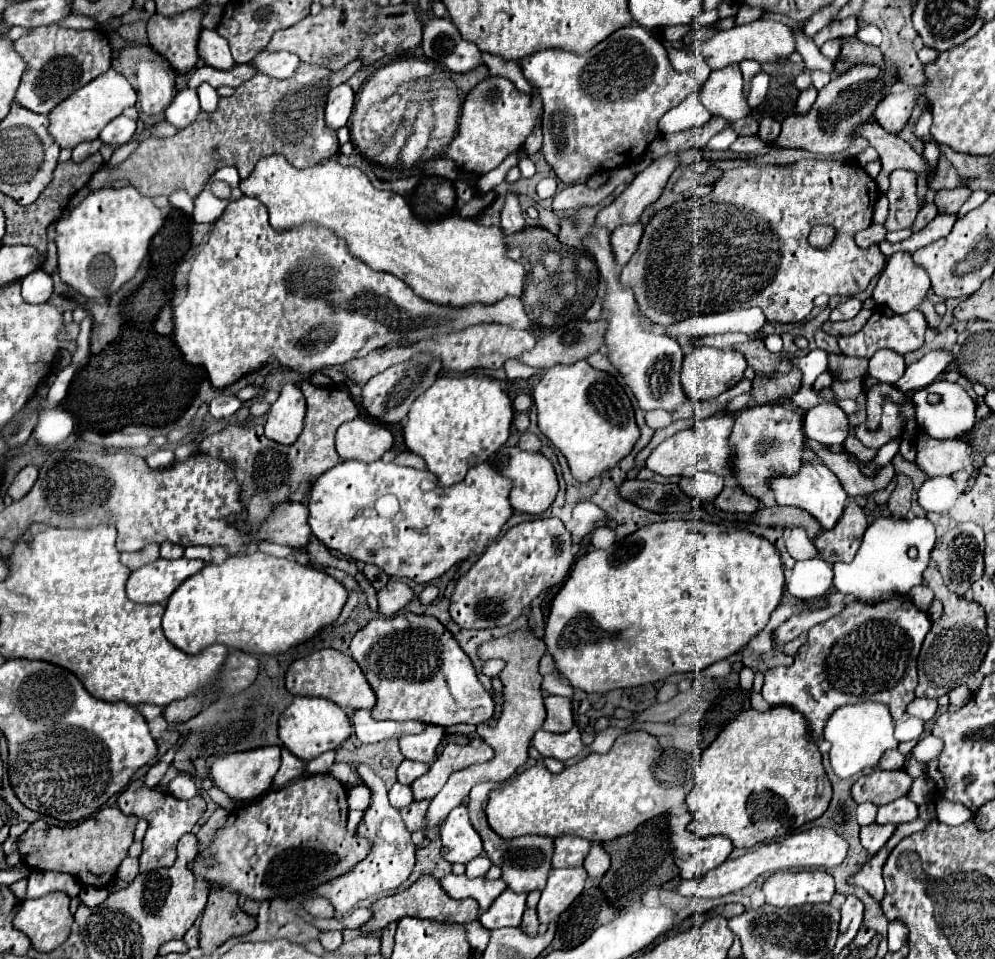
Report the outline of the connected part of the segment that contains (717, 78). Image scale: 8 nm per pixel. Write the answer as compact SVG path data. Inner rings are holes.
M739 67L713 71L699 91L699 101L709 113L729 121L749 115L747 101L743 99L743 77Z

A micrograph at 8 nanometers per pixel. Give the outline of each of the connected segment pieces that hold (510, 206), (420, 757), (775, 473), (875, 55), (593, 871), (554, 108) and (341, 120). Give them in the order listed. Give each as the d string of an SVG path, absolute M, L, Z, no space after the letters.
M513 191L505 193L505 203L501 209L501 227L505 233L515 233L525 227L525 217L521 213L519 195Z
M427 725L423 733L405 735L399 739L401 753L405 755L405 759L423 761L429 765L435 759L435 751L437 751L437 745L441 743L443 735L445 735L445 729L441 729L439 725Z
M755 405L741 411L735 417L729 445L735 447L731 477L745 493L757 499L761 499L761 495L769 491L771 479L797 475L803 465L803 451L809 447L803 433L801 411L783 405Z
M845 37L839 59L835 61L835 71L845 73L853 65L879 65L879 69L883 71L885 69L885 59L883 59L883 55L877 47L865 45L857 37L853 37L853 41L851 41L851 37Z
M593 843L593 849L585 857L583 867L589 873L589 877L593 877L593 879L601 879L605 875L605 871L609 869L609 855L603 851L603 847L599 843Z
M631 23L617 29L599 45L579 55L567 49L543 49L521 61L523 75L537 87L543 101L543 155L565 185L585 181L597 171L633 165L647 145L659 135L657 121L679 105L695 85L689 73L677 73L667 57L665 47L641 25Z
M347 83L333 87L333 91L329 91L327 107L325 107L325 121L329 129L339 129L347 125L353 109L353 99L355 99L355 93Z

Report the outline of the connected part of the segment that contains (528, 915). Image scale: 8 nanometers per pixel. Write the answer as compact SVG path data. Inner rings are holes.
M525 909L523 921L521 921L521 931L525 931L527 935L535 935L537 933L537 927L539 927L537 911L535 909Z

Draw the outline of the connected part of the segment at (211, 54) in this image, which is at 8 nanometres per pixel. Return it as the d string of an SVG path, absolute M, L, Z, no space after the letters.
M203 29L197 51L199 51L199 57L213 69L231 71L235 67L235 61L229 51L229 43L217 31Z

